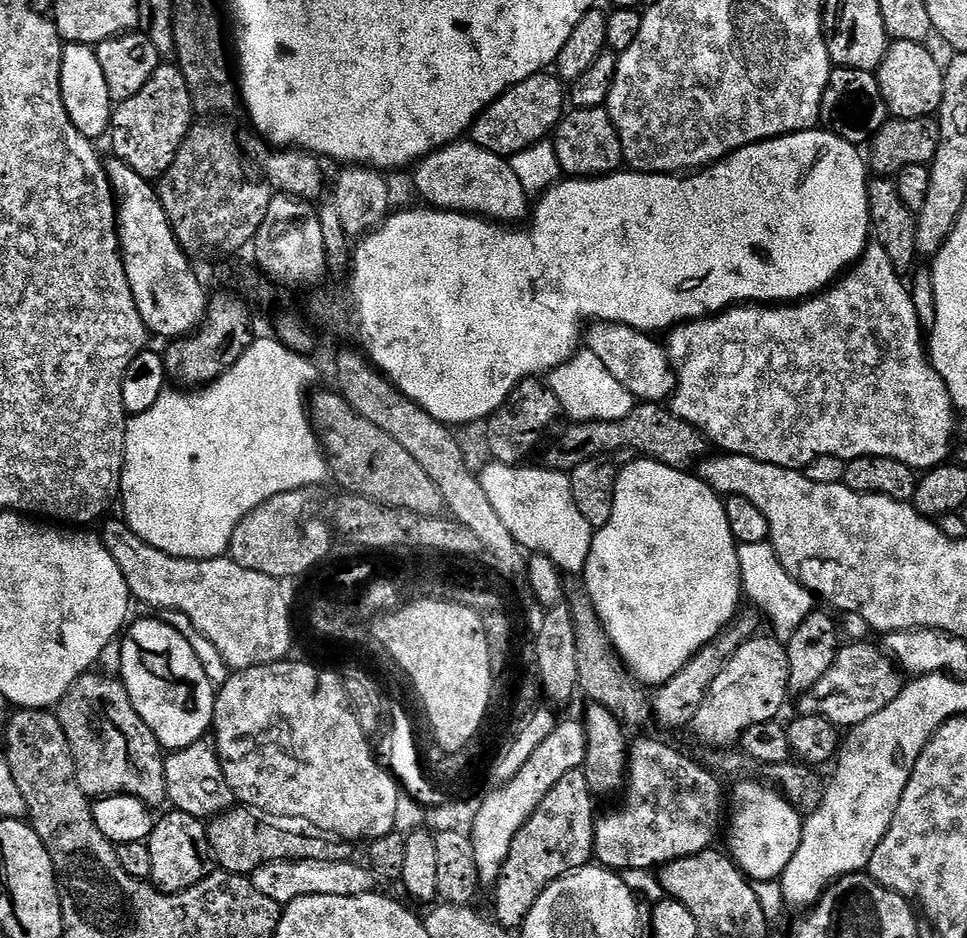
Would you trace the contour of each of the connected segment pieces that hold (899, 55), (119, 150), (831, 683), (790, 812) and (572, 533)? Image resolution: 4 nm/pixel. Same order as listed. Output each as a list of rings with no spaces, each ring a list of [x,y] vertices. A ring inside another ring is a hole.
[[[893,41],[877,68],[879,90],[893,119],[917,120],[935,115],[943,96],[943,69],[927,50],[928,46],[914,42]]]
[[[161,63],[160,68],[154,70],[150,82],[146,82],[146,86],[142,86],[142,90],[138,90],[138,94],[134,94],[134,98],[115,105],[110,129],[111,155],[115,159],[121,160],[127,168],[132,170],[134,174],[141,176],[143,180],[159,181],[164,172],[170,170],[170,166],[186,138],[188,129],[192,127],[193,123],[194,113],[190,102],[190,90],[186,90],[186,78],[182,78],[180,69],[176,67],[175,63]]]
[[[848,644],[839,649],[833,664],[810,691],[801,695],[799,711],[806,716],[821,716],[835,724],[837,729],[851,730],[856,725],[874,718],[878,710],[890,706],[898,698],[902,687],[902,676],[895,664],[872,644]]]
[[[742,780],[735,784],[738,785],[735,786],[732,792],[732,808],[730,810],[729,807],[726,824],[729,848],[727,848],[727,851],[738,869],[751,881],[755,883],[777,881],[786,866],[790,864],[790,859],[797,853],[797,848],[801,842],[803,817],[779,792],[763,783],[754,780]]]
[[[488,462],[478,479],[490,506],[494,506],[498,518],[506,525],[506,530],[520,544],[521,549],[548,556],[561,573],[583,573],[584,563],[592,545],[594,530],[578,514],[570,490],[570,475],[567,472],[554,472],[547,466],[526,468]]]

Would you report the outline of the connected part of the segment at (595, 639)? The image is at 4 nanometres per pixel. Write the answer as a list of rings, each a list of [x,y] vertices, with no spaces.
[[[577,611],[574,616],[577,626],[574,630],[574,642],[576,643],[574,658],[578,661],[579,691],[585,692],[591,703],[601,704],[605,710],[612,713],[615,719],[625,725],[649,723],[652,714],[649,693],[630,679],[629,673],[614,655],[608,636],[601,628],[599,620],[595,615],[585,612]]]

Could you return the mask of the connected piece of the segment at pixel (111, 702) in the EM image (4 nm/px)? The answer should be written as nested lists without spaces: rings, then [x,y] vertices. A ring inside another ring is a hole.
[[[103,674],[78,677],[60,700],[58,715],[72,751],[76,785],[85,796],[133,796],[147,806],[165,803],[165,753],[129,702],[128,691],[119,679]]]

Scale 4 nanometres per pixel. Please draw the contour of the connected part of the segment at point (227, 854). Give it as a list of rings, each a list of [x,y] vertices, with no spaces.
[[[243,806],[233,807],[227,812],[221,812],[207,821],[208,850],[215,867],[221,872],[233,872],[235,876],[251,877],[262,866],[289,860],[309,860],[310,862],[342,862],[352,860],[353,845],[335,838],[325,838],[320,834],[299,836],[296,832],[283,832],[272,824],[263,824],[261,817],[255,811]]]

